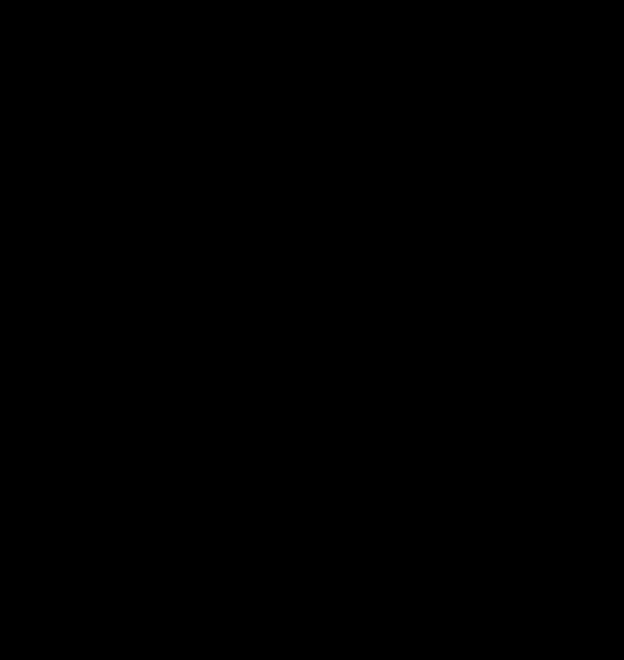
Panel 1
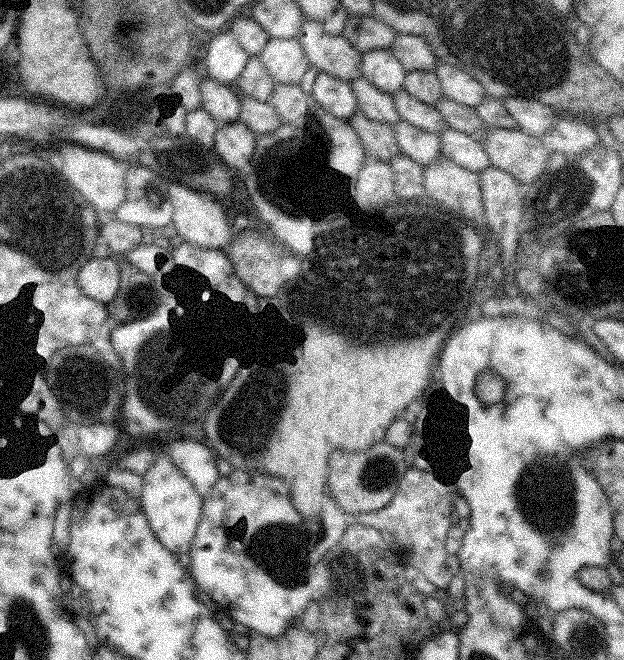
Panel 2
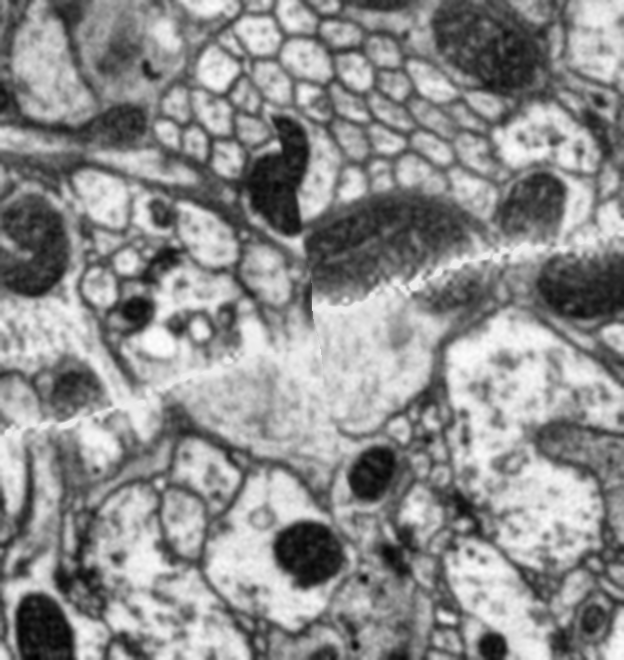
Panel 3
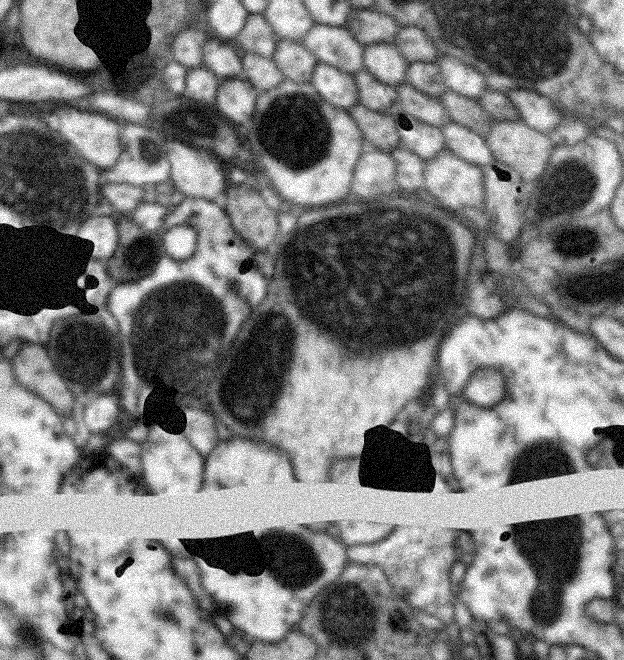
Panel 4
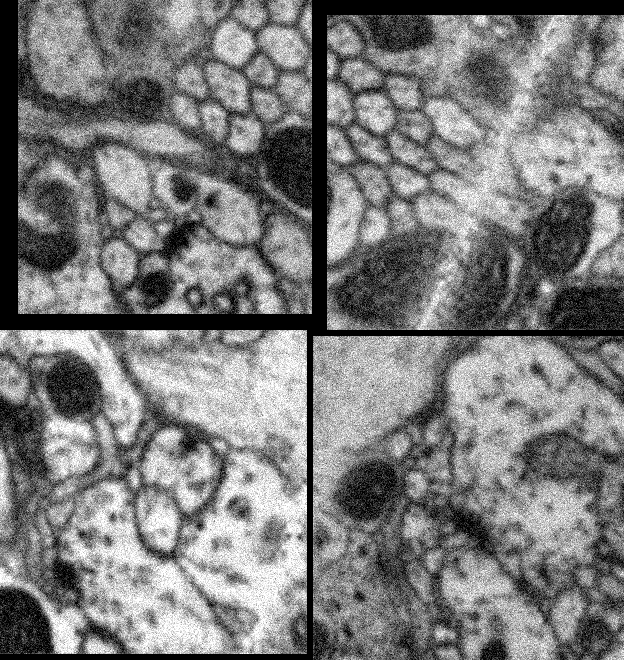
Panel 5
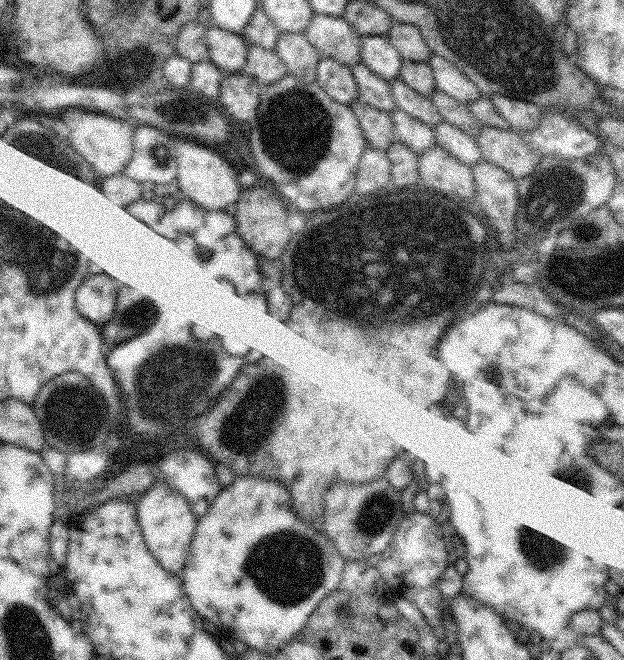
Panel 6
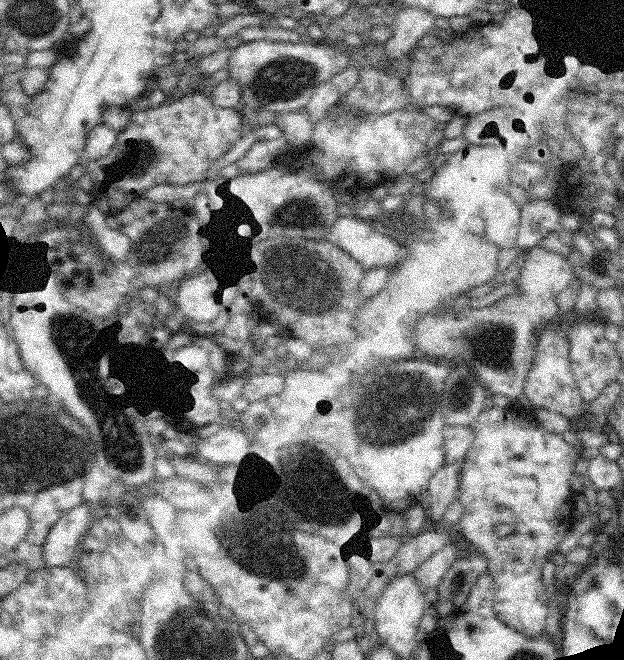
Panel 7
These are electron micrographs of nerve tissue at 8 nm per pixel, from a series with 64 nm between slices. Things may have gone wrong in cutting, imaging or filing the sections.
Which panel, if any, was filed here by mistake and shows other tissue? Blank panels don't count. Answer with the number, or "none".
7

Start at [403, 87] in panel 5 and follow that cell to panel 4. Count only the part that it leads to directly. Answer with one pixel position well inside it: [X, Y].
[413, 46]

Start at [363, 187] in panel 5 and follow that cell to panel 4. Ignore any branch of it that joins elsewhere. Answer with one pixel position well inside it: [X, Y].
[380, 130]

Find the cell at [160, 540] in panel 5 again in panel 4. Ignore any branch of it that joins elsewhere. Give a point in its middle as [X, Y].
[173, 470]

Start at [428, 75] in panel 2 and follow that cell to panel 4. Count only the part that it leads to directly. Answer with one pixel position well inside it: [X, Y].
[424, 78]

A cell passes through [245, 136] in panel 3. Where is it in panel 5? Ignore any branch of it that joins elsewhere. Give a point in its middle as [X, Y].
[266, 107]

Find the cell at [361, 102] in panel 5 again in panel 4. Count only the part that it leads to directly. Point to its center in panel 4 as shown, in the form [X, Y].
[384, 62]

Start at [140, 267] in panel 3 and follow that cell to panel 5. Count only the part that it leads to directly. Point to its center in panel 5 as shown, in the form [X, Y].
[140, 234]

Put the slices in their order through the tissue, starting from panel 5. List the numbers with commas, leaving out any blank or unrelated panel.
5, 3, 6, 2, 4

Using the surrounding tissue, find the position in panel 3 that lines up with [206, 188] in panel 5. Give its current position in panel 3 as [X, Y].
[187, 216]

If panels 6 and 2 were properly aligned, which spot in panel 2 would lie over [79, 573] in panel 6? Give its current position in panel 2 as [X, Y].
[80, 561]

